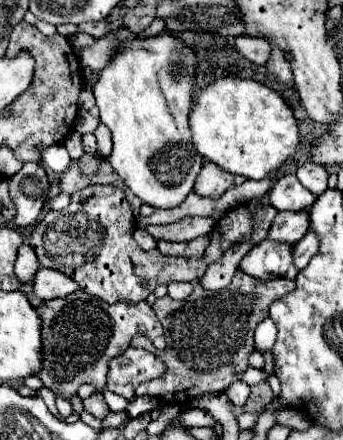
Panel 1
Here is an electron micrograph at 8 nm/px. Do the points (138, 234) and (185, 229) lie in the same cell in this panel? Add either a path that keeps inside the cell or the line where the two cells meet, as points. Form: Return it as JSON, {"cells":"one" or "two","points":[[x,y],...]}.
{"cells":"two","points":[[146,228],[146,230],[153,236],[153,239],[155,239],[155,241],[157,242]]}

